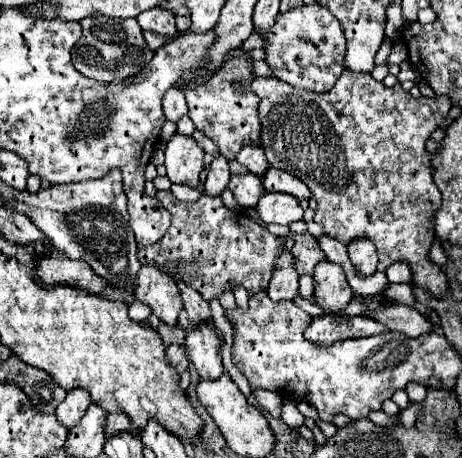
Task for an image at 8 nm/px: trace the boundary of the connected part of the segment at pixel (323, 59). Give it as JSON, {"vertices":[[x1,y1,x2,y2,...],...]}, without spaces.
{"vertices":[[315,2,291,8,289,12,279,14,269,32,261,32,261,38,265,40,265,62,273,76,295,88,329,92,343,72,343,58,347,52,345,36,341,24,327,6]]}

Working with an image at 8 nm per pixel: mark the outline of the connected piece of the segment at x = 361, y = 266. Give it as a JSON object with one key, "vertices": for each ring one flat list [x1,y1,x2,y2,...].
{"vertices":[[355,238,353,242,349,242,347,252,349,252,349,260,361,274,371,276,377,270,379,258,375,252,375,244,369,242,367,238]]}

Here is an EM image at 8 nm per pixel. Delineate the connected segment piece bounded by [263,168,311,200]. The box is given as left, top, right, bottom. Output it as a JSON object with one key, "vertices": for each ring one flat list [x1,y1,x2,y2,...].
{"vertices":[[269,168,265,174,263,174,263,188,267,192,285,192,285,194,291,194,295,196,297,200,303,200,303,198,311,198,311,192,309,188,297,180,295,176,291,176,289,172,281,172,277,168]]}

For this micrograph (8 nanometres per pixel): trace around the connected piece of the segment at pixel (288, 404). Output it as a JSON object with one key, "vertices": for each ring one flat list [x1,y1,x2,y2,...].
{"vertices":[[289,396,283,398,283,414,281,414,281,418,283,418,283,422,285,422,291,430,299,430,299,428,305,424,305,416,295,408,293,402,295,402,295,400,289,398]]}

